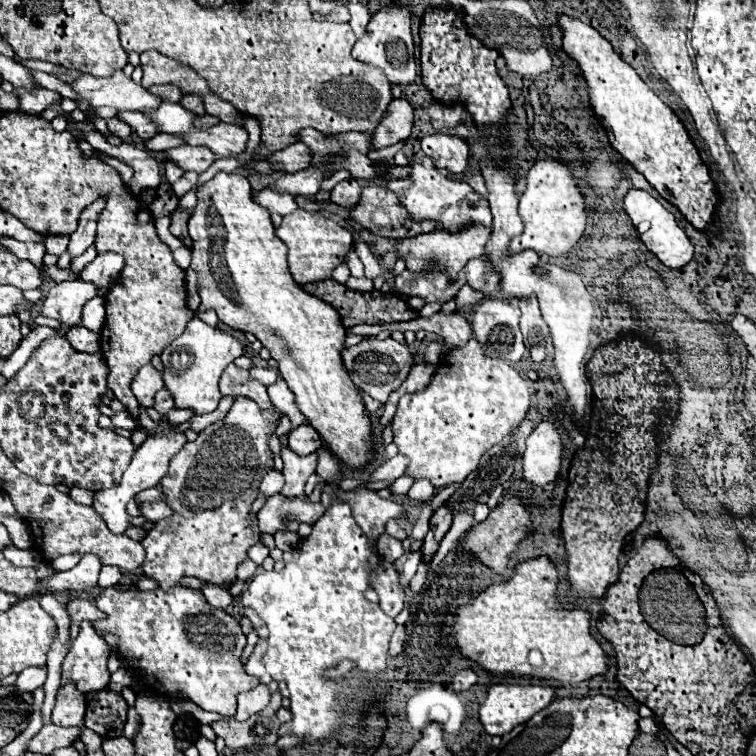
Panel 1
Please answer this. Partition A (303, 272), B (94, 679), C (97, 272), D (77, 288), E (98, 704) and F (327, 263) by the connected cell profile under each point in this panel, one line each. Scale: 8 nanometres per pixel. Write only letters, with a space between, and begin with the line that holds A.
A F
B
C
D
E

